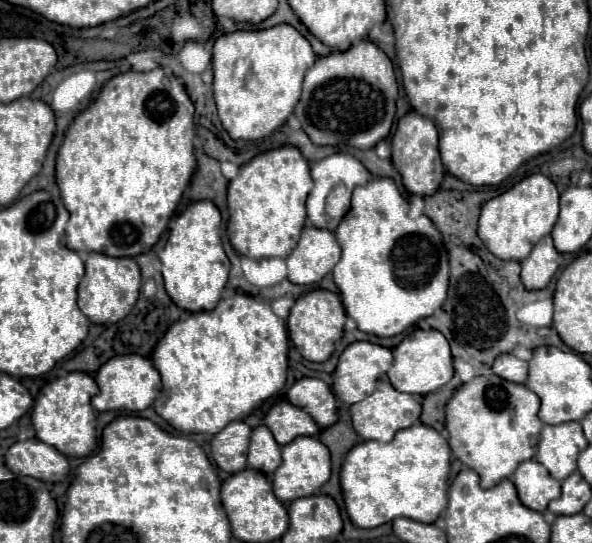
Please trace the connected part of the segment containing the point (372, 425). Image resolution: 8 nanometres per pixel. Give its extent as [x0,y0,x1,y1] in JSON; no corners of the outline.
[351,380,421,442]

